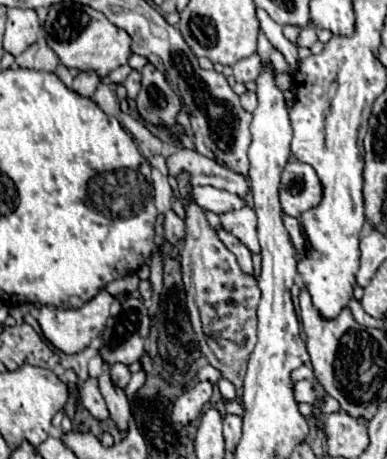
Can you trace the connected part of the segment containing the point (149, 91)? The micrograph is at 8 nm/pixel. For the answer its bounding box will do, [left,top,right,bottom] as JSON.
[136,62,182,126]

